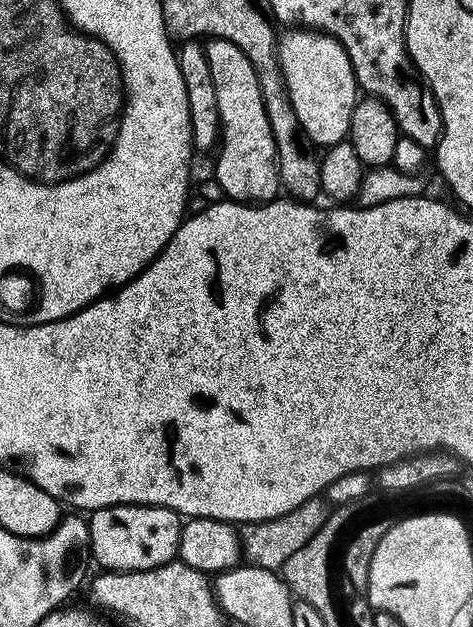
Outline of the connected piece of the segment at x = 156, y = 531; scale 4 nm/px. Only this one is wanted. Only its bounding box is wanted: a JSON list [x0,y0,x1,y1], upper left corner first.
[87,504,180,572]

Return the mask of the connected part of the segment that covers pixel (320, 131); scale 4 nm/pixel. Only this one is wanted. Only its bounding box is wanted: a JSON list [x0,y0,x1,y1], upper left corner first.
[276,34,358,146]

